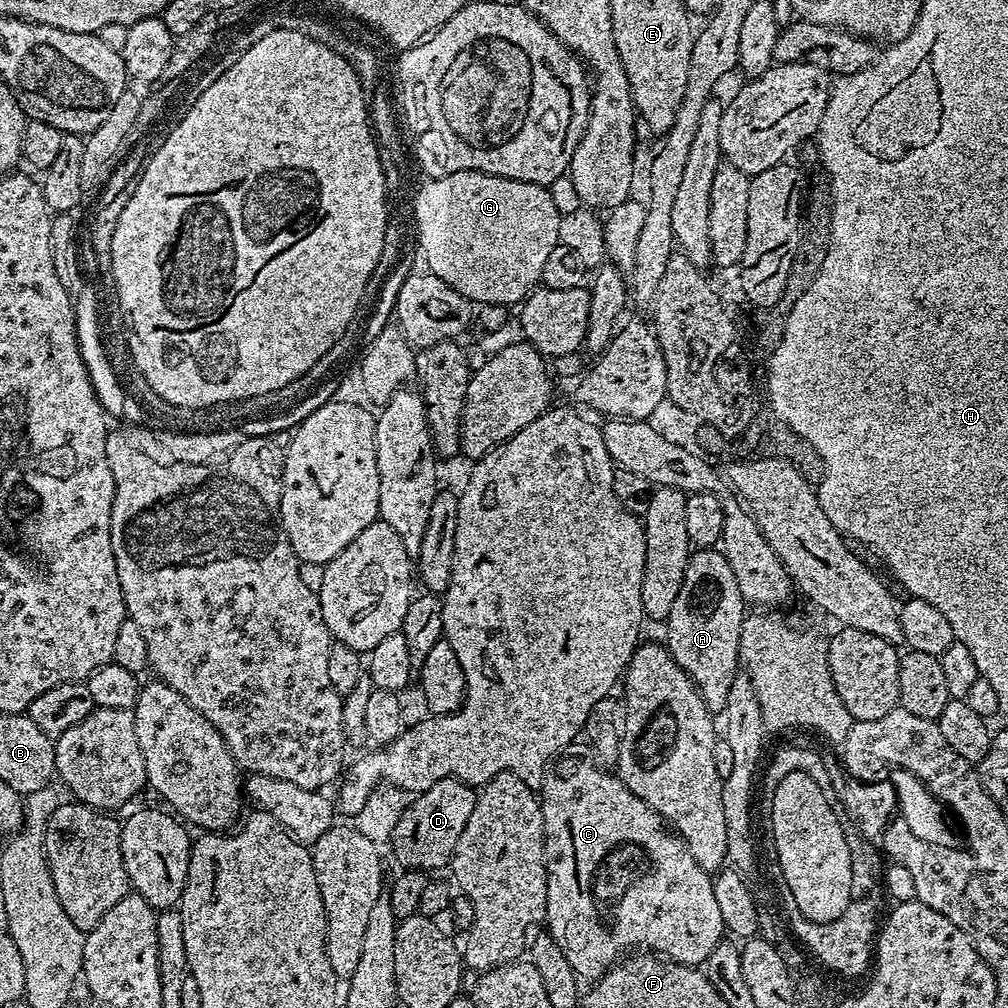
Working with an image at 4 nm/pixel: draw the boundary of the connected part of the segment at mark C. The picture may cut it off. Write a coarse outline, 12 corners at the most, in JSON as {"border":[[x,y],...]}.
{"border":[[619,775],[538,789],[547,932],[584,982],[703,965],[713,877]]}

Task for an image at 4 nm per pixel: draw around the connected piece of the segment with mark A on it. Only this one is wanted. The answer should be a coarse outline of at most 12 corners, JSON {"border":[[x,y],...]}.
{"border":[[688,557],[663,639],[713,714],[741,671],[742,590]]}

